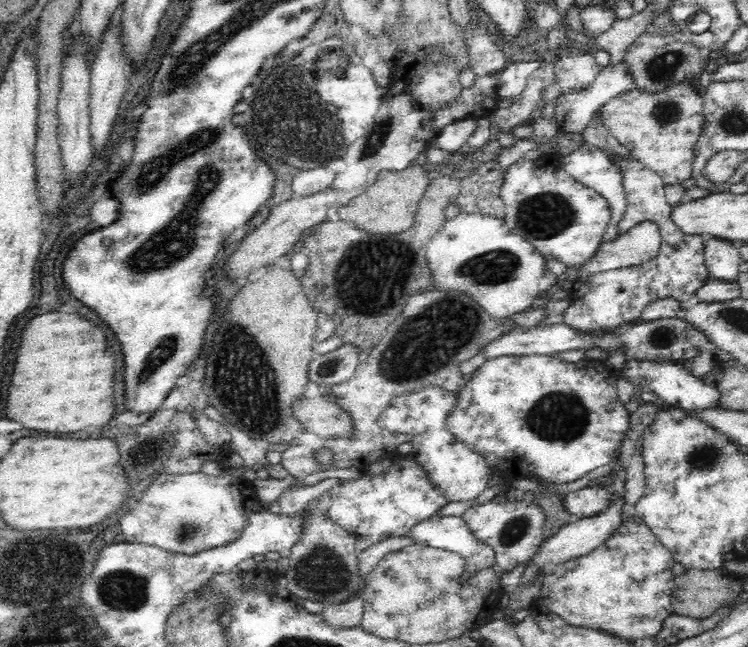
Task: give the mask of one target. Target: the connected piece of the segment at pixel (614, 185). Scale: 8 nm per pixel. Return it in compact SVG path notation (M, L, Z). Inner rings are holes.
M586 142L580 148L570 152L570 154L560 156L558 164L569 176L572 176L572 179L576 179L578 183L587 188L592 188L608 202L611 210L611 220L603 240L605 242L614 242L614 240L618 239L620 236L619 223L623 220L628 205L627 194L623 186L623 170L620 169L619 164L615 164L613 158L604 149Z

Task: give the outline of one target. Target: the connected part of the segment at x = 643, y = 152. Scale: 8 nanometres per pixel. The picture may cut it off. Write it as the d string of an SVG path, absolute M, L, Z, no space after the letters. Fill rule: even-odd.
M676 81L660 92L632 89L599 108L601 126L632 151L632 157L646 170L654 172L665 186L681 185L691 178L696 142L704 130L704 96L690 81Z

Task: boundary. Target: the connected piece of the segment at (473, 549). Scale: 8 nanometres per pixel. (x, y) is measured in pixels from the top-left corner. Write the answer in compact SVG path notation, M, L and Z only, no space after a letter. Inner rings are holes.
M432 516L418 524L408 535L414 543L450 551L464 558L478 554L478 568L474 568L474 572L496 566L496 551L476 537L462 516Z

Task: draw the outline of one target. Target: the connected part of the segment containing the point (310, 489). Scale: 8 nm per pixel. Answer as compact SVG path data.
M326 478L322 481L316 482L315 485L301 487L301 488L284 488L282 494L278 496L278 499L272 503L268 508L272 512L298 512L303 509L309 500L317 497L320 493L328 490L332 485L341 482L338 478Z

